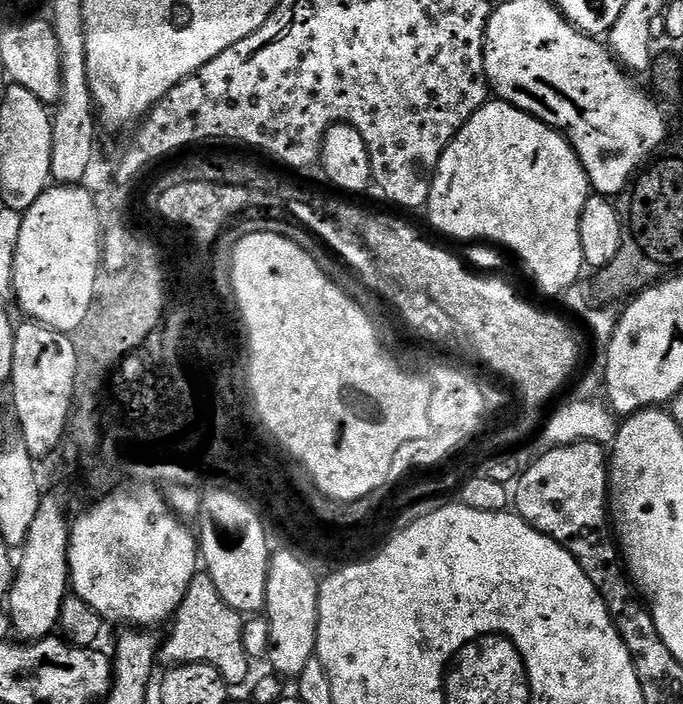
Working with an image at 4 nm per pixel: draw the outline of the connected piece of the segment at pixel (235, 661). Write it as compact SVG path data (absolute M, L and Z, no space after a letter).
M197 571L180 607L174 613L171 624L172 633L169 634L168 641L164 640L162 644L162 656L164 660L169 660L169 665L209 664L219 670L222 678L230 686L236 686L244 679L249 679L250 661L242 646L244 626L241 613L222 602L222 594L218 594L218 589L214 587L214 582L207 572Z

